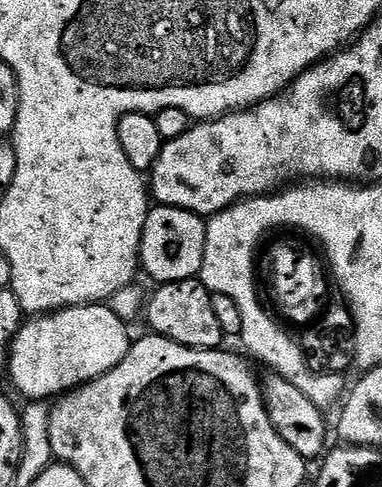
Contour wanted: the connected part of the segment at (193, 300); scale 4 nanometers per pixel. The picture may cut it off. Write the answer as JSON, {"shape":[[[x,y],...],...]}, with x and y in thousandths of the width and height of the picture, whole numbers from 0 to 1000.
{"shape":[[[518,569],[484,577],[419,581],[408,598],[382,608],[380,655],[398,682],[429,688],[463,708],[503,713],[518,721],[558,721],[586,710],[589,690],[558,637],[550,593]]]}

